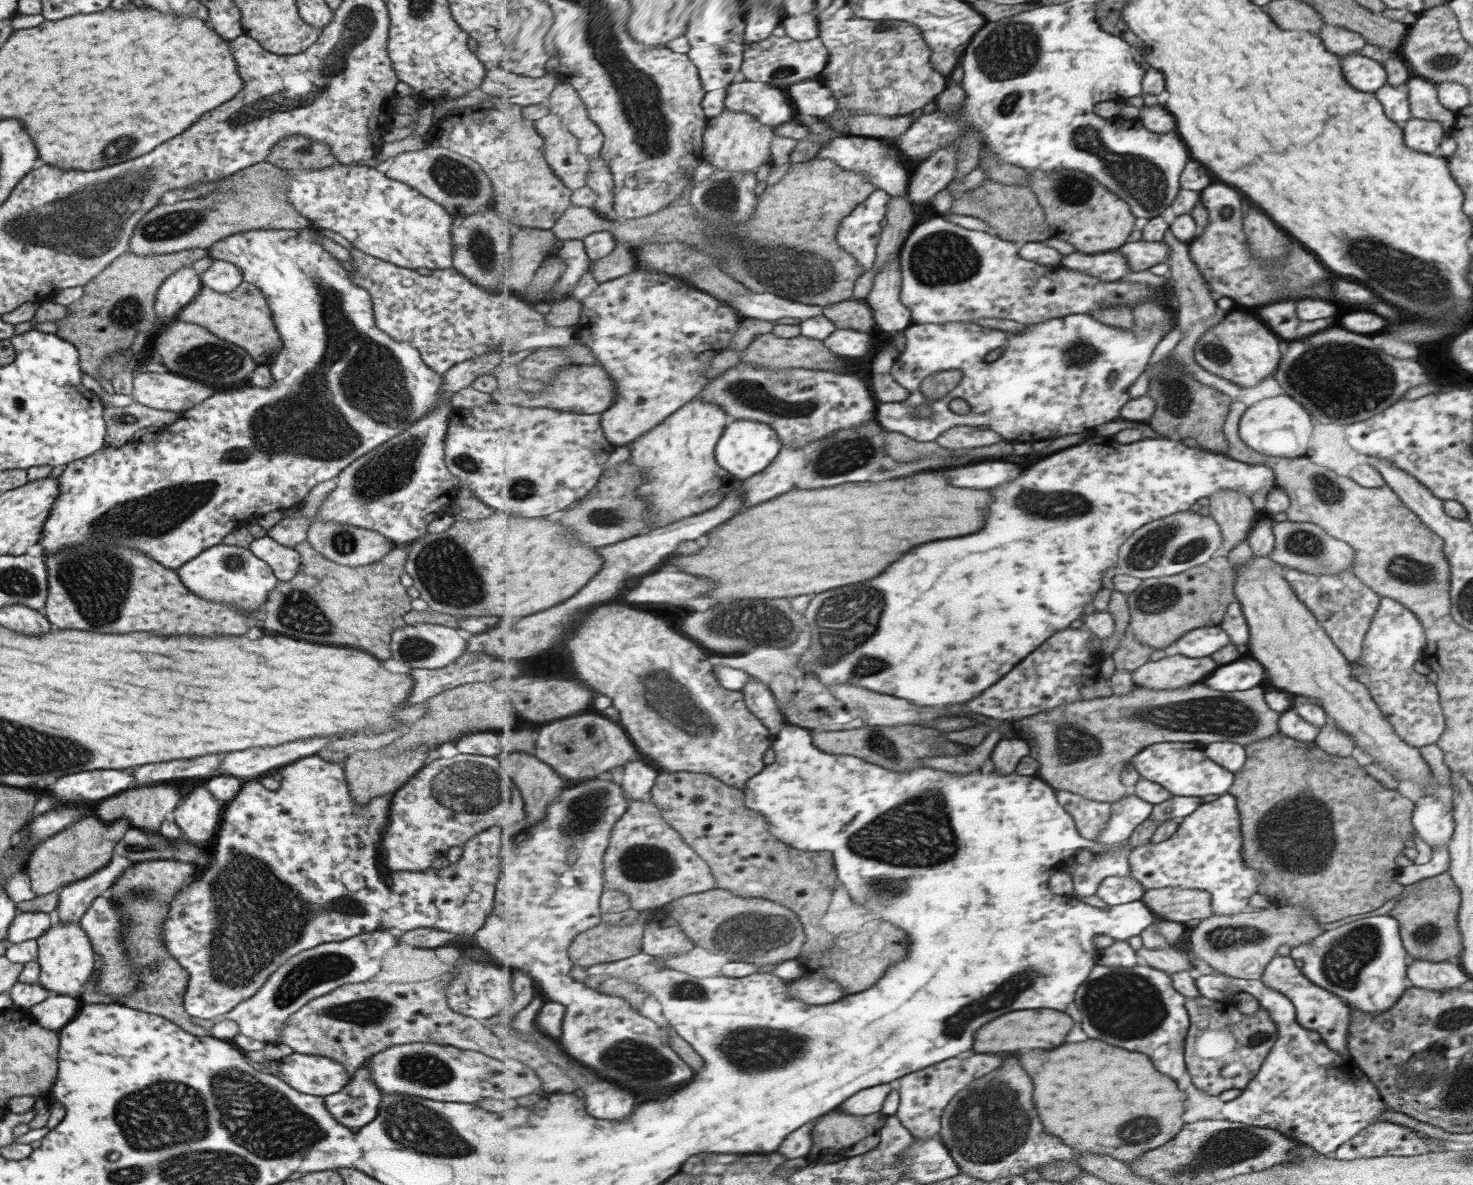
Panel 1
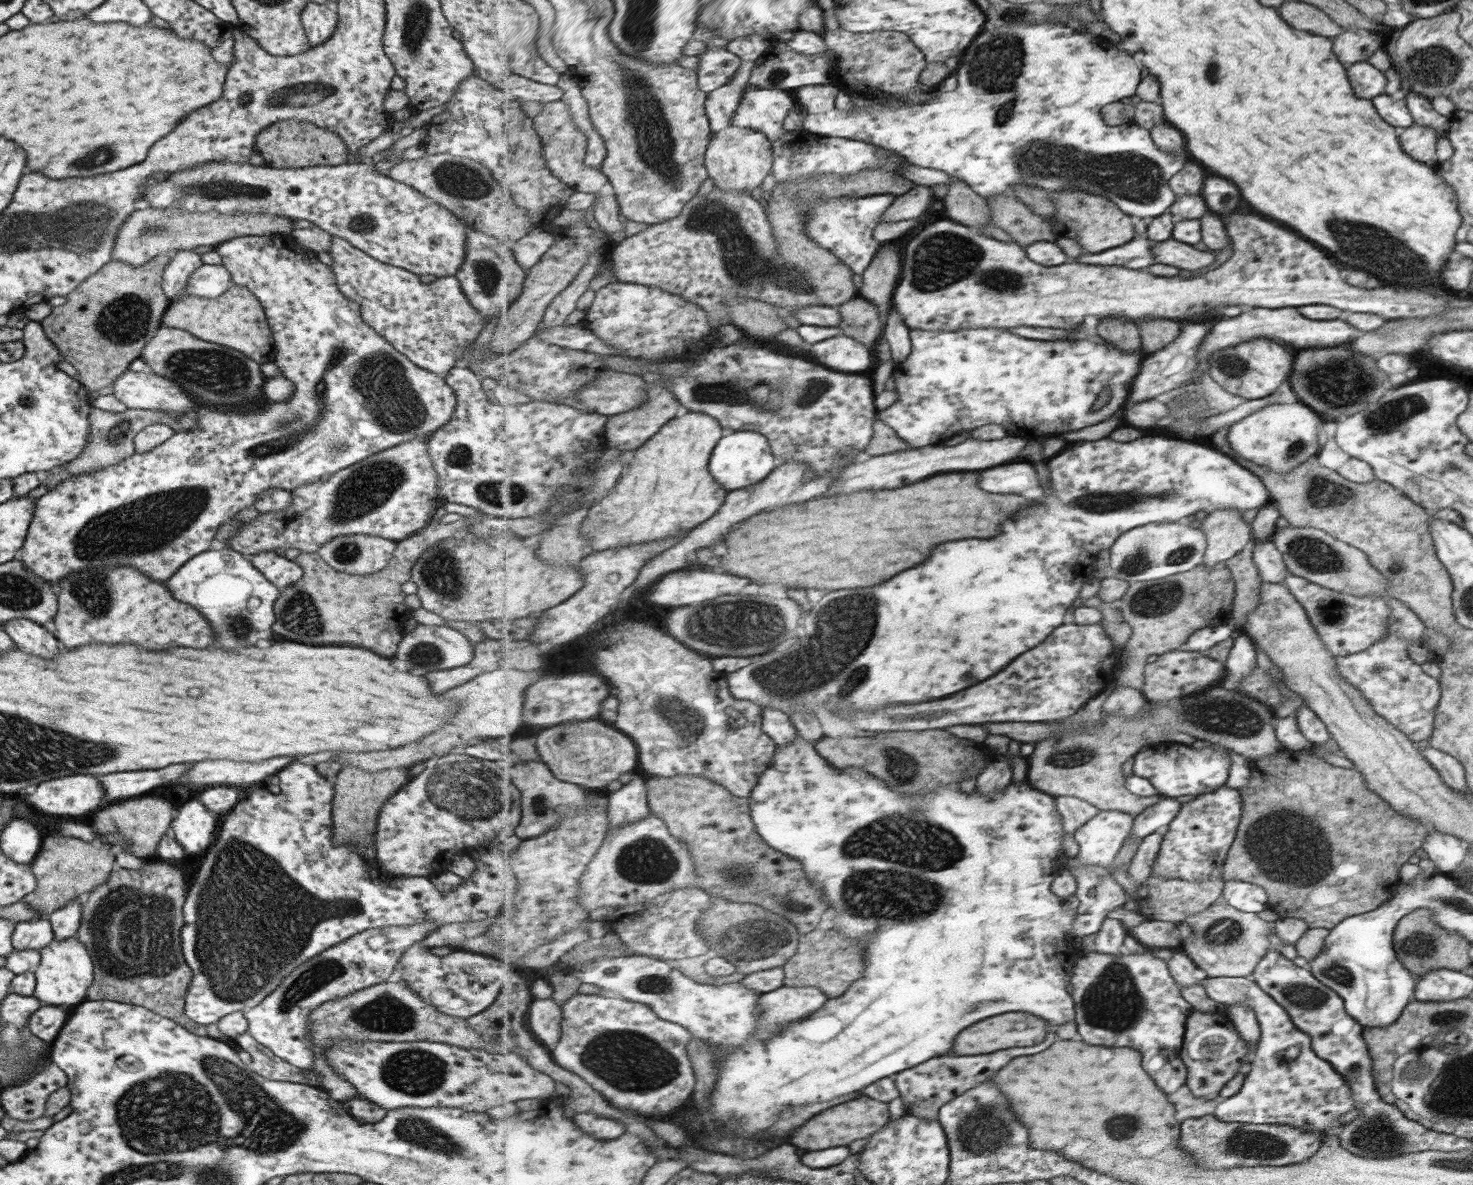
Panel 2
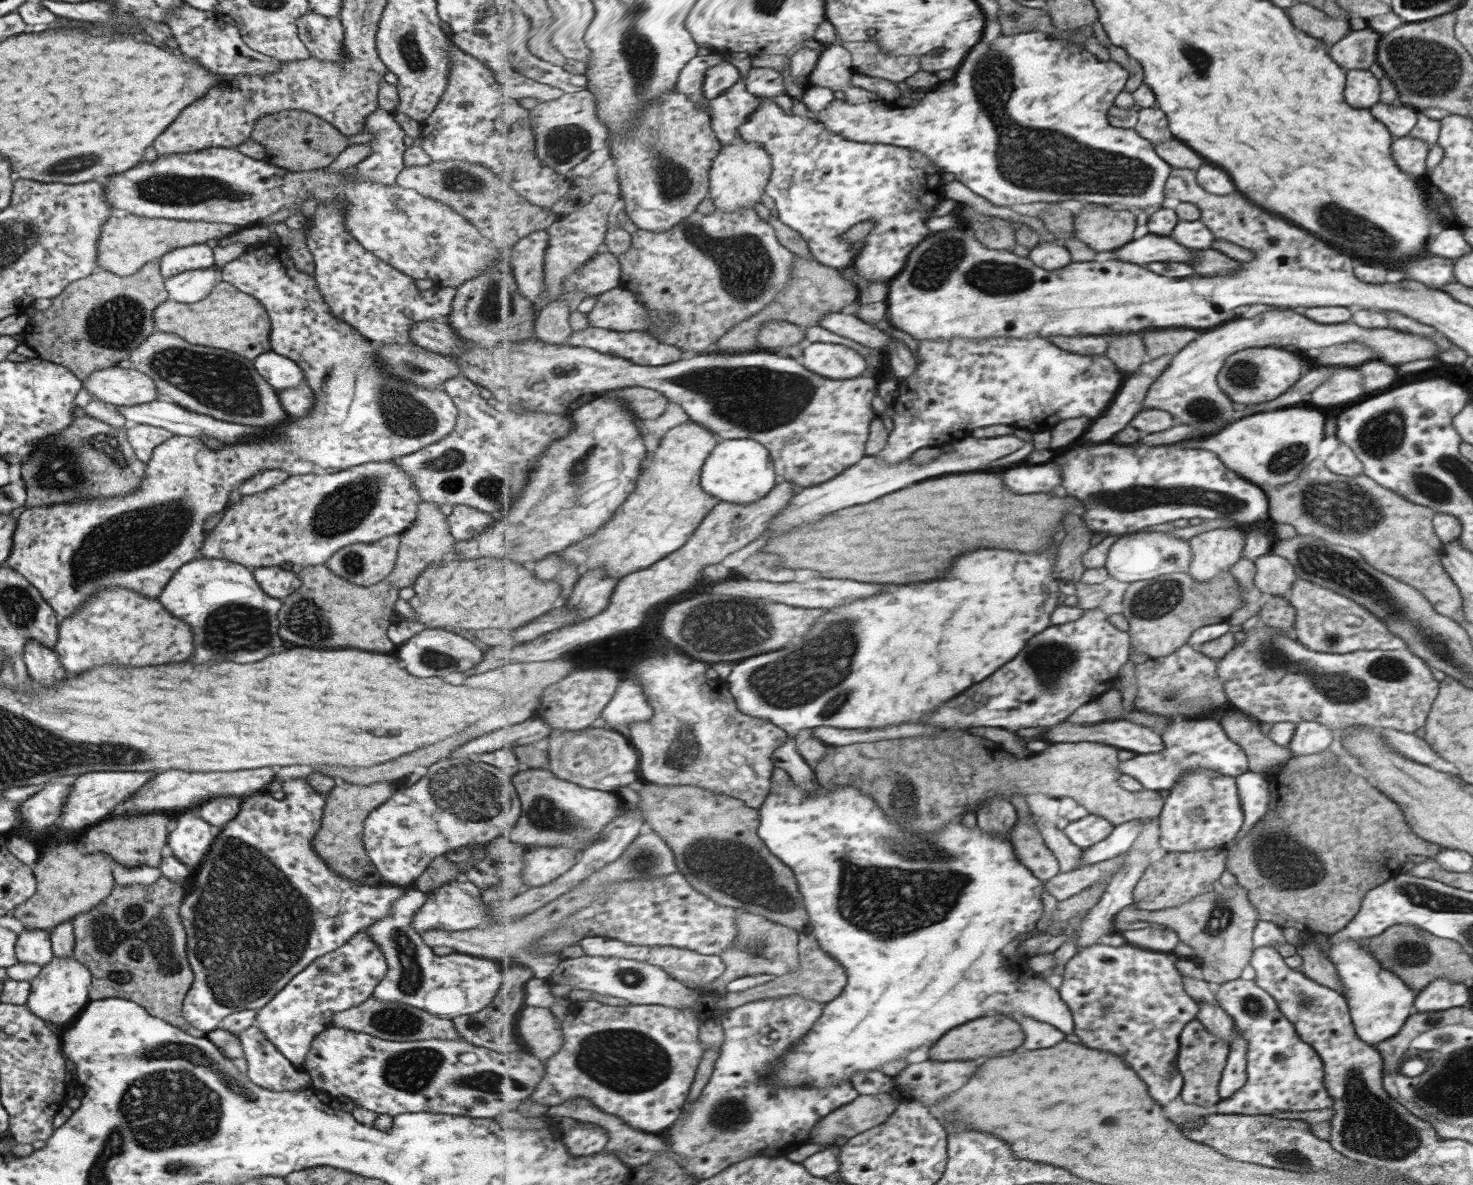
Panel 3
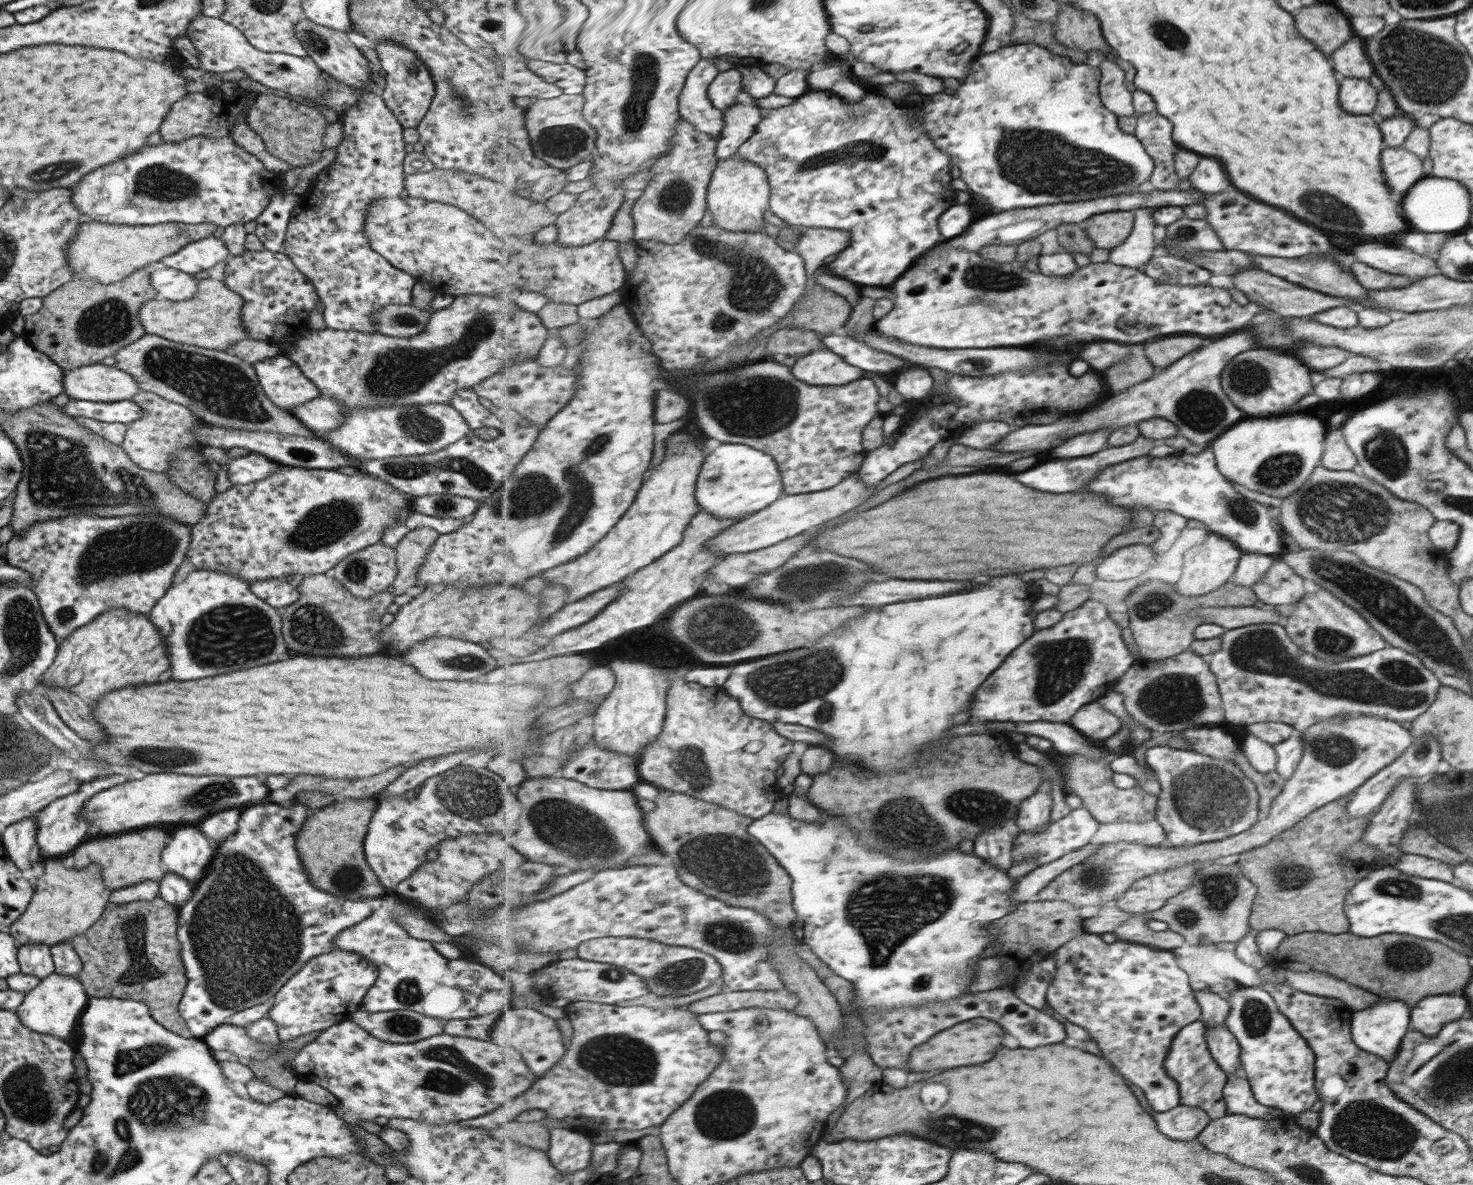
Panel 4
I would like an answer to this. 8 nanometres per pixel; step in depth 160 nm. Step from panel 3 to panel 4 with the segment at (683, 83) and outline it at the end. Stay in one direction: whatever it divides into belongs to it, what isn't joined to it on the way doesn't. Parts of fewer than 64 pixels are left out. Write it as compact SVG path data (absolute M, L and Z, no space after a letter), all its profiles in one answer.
M702 57L688 74L688 80L680 94L682 118L717 140L721 140L726 120L724 111L718 109L708 97L708 90L719 73L719 68L712 59Z

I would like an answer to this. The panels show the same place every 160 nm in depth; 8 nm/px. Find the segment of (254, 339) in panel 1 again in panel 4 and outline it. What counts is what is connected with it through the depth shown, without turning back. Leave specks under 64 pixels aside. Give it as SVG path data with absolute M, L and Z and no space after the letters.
M207 277L198 280L196 292L187 300L170 301L155 298L145 302L138 312L139 322L147 334L157 334L171 342L229 352L234 342L246 338L246 328L240 315L243 301L243 297L229 290L223 281Z

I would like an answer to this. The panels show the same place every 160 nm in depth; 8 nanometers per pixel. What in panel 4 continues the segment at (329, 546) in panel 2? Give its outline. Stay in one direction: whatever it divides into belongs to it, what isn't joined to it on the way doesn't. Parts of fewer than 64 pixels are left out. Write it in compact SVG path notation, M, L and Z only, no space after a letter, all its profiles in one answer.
M377 542L357 552L348 554L331 569L330 575L354 597L369 598L385 590L396 575L394 549Z

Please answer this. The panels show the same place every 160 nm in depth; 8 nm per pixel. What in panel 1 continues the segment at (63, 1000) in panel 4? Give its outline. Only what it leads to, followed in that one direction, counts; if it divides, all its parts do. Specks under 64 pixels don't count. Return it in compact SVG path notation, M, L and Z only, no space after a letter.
M78 921L49 926L41 936L36 938L36 961L40 971L38 982L50 994L79 997L85 982L94 970L94 954L90 942L79 926Z

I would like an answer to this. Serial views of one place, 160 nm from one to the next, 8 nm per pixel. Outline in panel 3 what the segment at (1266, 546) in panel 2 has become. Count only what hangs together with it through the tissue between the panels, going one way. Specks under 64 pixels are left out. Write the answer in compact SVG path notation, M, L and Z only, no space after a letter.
M1273 552L1254 560L1253 584L1263 593L1287 597L1292 582L1297 579L1289 561Z

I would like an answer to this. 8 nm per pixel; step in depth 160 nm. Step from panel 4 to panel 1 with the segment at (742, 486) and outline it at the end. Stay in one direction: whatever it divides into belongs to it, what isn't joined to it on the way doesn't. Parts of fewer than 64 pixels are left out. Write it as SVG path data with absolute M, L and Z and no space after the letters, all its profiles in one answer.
M734 419L718 442L716 457L719 464L734 476L735 482L738 482L763 473L776 460L782 448L780 434L769 423L755 419Z

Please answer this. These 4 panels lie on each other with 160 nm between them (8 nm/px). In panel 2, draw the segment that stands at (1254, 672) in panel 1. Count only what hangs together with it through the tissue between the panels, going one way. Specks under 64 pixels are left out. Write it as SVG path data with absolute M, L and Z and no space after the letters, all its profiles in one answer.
M1244 633L1234 634L1232 647L1225 658L1225 666L1229 666L1229 672L1225 676L1225 682L1219 682L1218 686L1226 690L1234 690L1240 685L1241 679L1256 668L1254 644Z

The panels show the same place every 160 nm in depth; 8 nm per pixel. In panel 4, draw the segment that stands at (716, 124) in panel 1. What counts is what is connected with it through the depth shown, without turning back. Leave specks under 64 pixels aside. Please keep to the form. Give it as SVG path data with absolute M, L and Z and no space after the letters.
M738 152L727 160L720 160L708 188L708 211L713 216L713 224L730 231L764 231L765 212L771 210L771 186L767 172L758 164L739 158Z

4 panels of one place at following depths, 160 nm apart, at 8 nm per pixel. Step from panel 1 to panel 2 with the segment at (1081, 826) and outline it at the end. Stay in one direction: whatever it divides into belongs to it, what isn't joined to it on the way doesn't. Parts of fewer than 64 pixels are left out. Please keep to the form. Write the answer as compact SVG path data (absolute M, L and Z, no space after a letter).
M1062 794L1056 797L1058 809L1064 816L1064 827L1067 832L1074 834L1079 827L1085 826L1101 810L1085 799Z

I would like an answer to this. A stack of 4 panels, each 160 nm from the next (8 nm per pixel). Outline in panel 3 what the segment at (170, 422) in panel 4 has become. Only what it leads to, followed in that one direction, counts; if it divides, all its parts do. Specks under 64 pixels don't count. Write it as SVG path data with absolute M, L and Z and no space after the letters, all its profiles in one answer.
M142 424L127 425L126 439L133 454L142 463L147 462L152 450L172 435L168 430Z

